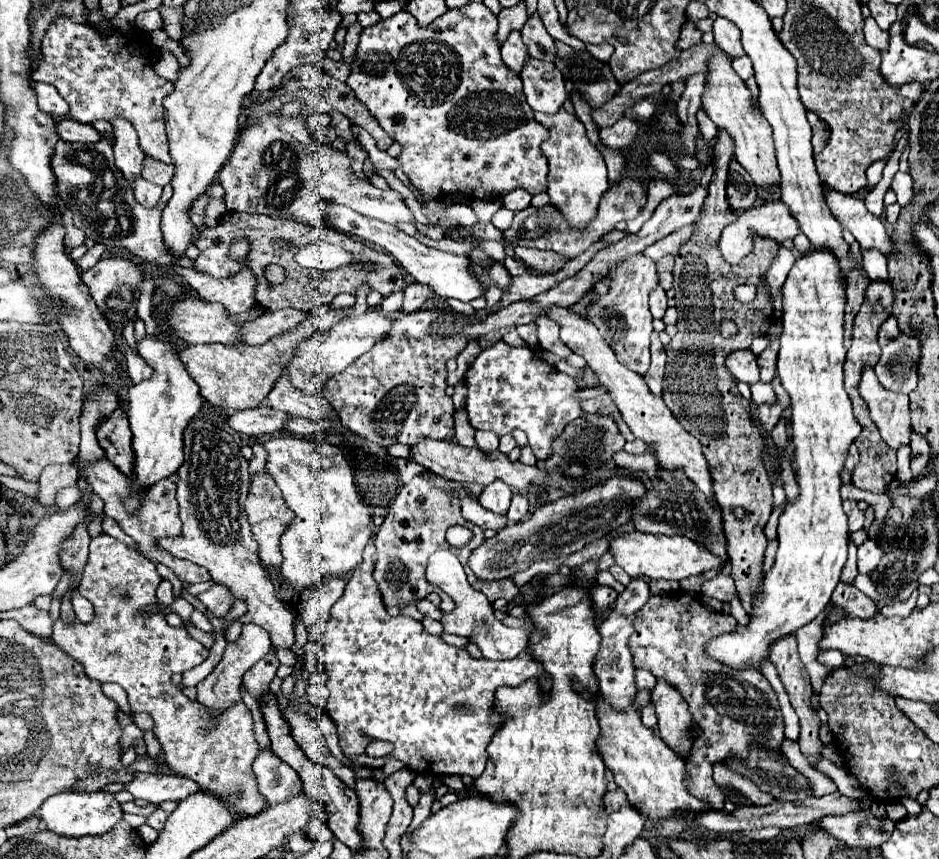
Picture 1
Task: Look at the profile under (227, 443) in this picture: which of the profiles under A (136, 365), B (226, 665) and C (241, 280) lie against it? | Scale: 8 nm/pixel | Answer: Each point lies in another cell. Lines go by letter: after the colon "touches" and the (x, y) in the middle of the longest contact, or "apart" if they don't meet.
A: apart
B: touches (262, 628)
C: apart

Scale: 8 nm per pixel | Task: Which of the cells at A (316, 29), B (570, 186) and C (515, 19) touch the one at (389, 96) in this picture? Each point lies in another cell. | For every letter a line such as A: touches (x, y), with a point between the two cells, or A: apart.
A: apart
B: touches (543, 149)
C: touches (496, 32)

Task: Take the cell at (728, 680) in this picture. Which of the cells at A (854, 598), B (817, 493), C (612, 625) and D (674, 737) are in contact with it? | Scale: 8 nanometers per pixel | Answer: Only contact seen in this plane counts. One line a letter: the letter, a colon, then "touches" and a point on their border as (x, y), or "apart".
A: apart
B: touches (721, 662)
C: touches (633, 634)
D: touches (682, 698)

